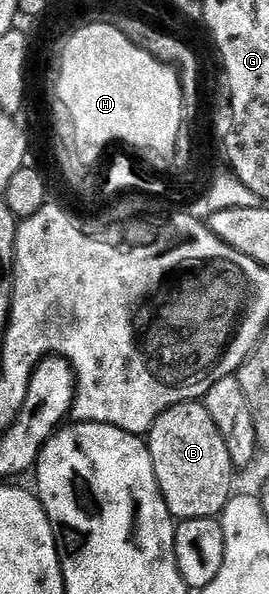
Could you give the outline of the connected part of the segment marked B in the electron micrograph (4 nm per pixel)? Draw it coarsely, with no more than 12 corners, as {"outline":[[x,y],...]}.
{"outline":[[202,402],[176,404],[149,429],[174,520],[218,518],[235,470]]}

